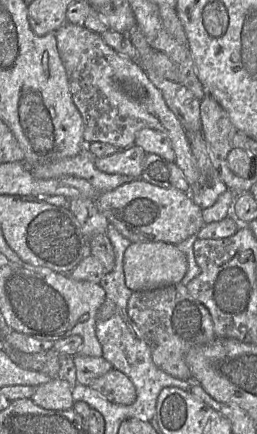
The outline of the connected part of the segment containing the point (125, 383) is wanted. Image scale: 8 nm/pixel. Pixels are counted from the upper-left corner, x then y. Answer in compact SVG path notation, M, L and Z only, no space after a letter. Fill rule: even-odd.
M115 368L92 381L89 386L110 402L119 405L131 405L137 397L136 388L131 379Z

